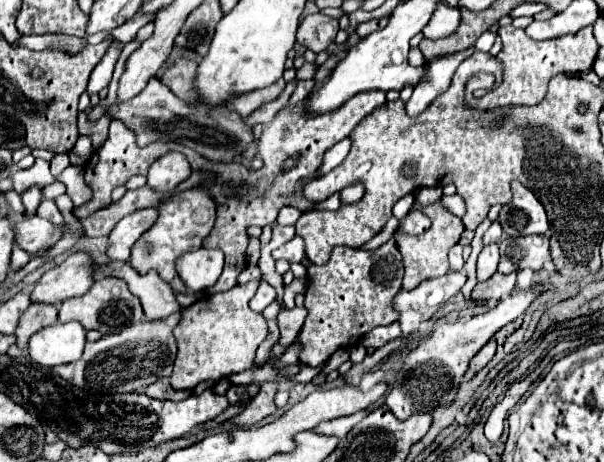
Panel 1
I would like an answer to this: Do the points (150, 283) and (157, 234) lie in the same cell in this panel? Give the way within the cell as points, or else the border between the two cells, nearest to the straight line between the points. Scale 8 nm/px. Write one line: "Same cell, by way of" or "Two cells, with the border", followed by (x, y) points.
Two cells, with the border (128, 262), (139, 274), (145, 275), (151, 270), (159, 273), (159, 276), (167, 284), (172, 285), (172, 289), (176, 294)

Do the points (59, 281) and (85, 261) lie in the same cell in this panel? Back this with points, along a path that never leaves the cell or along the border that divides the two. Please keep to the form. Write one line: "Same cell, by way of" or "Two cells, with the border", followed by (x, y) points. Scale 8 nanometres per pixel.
Same cell, by way of (76, 279)

